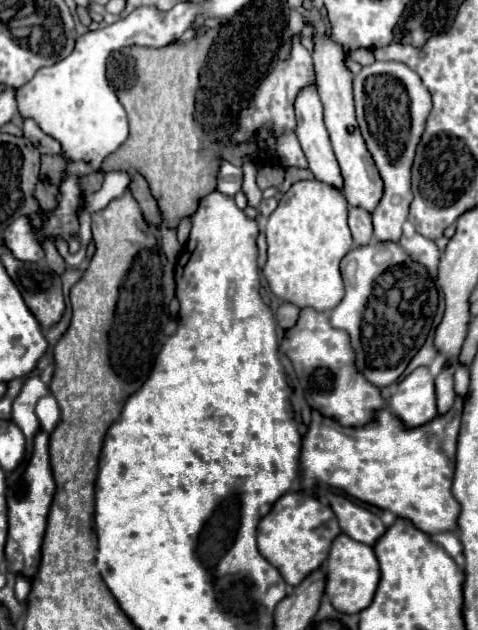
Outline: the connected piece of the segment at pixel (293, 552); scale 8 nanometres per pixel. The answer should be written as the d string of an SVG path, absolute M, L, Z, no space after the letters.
M287 492L277 500L271 512L259 522L259 552L281 572L289 586L297 586L309 572L323 566L333 538L341 532L333 510L305 492Z

